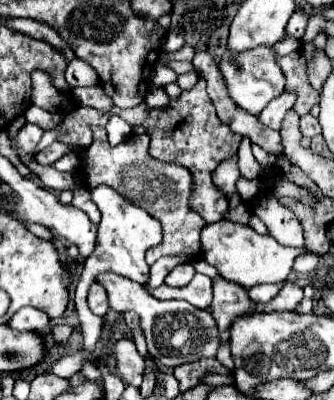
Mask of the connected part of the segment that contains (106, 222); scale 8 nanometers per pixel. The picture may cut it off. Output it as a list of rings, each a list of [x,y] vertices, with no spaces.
[[[99,186],[99,188],[91,190],[91,196],[93,196],[93,202],[99,206],[103,216],[101,216],[101,222],[99,222],[97,248],[95,248],[93,256],[85,260],[83,274],[81,274],[81,280],[79,280],[77,290],[75,290],[75,308],[77,308],[79,320],[81,320],[83,348],[89,350],[89,352],[93,352],[95,342],[100,337],[103,327],[102,318],[94,315],[87,303],[87,290],[93,284],[95,276],[101,274],[101,272],[113,270],[113,272],[117,272],[121,276],[131,278],[133,282],[147,284],[149,266],[145,262],[145,252],[147,252],[147,248],[151,248],[151,246],[161,242],[161,224],[155,218],[151,218],[143,208],[131,204],[121,194],[117,194],[115,190],[113,190],[113,198],[105,198],[105,186]]]

